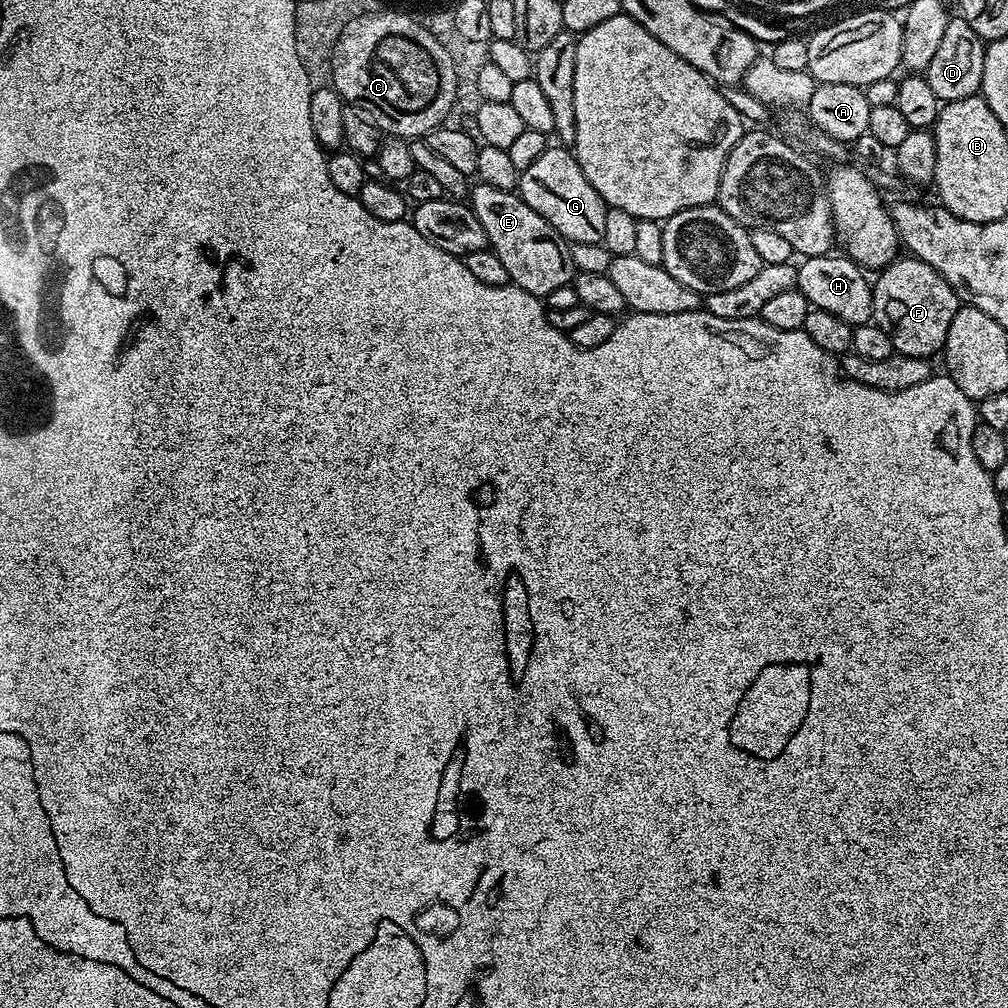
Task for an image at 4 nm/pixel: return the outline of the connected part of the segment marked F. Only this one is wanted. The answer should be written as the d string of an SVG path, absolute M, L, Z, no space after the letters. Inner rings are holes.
M911 254L899 258L879 269L872 286L874 310L871 323L886 330L893 353L914 358L932 358L943 353L946 334L950 334L950 322L962 307L957 289L942 279L938 270L926 266ZM957 296L957 297L956 297Z

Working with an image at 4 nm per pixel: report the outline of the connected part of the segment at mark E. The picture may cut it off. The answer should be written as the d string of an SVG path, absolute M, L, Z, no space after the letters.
M477 183L470 192L470 206L478 222L482 222L482 230L486 230L488 247L502 258L509 281L527 295L548 298L551 292L558 291L577 275L564 245L564 236L558 234L558 230L554 230L554 226L550 226L550 222L546 222L546 218L542 218L542 214L538 214L538 210L531 208L516 192Z

